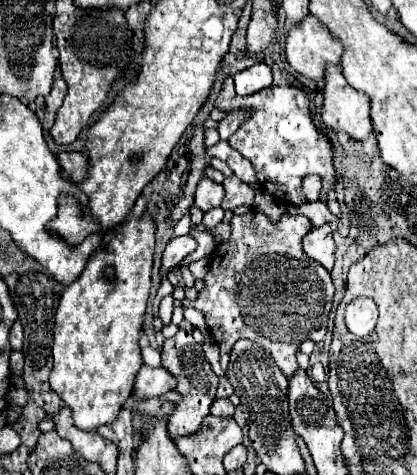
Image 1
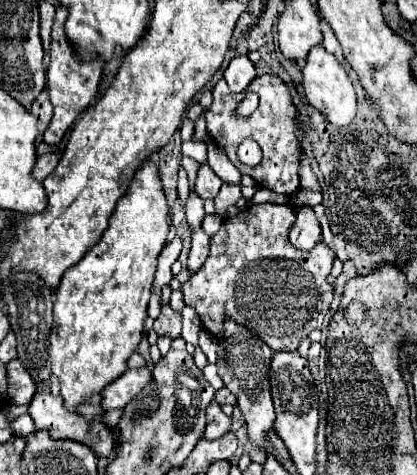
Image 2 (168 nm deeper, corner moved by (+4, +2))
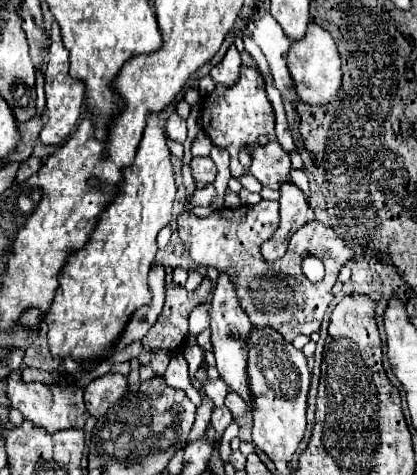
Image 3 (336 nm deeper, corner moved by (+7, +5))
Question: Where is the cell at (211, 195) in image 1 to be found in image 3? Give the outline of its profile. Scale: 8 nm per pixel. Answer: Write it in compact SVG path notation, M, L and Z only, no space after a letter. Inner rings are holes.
M193 157L191 161L191 173L195 177L195 181L203 181L205 185L215 181L215 163L211 161L211 157Z

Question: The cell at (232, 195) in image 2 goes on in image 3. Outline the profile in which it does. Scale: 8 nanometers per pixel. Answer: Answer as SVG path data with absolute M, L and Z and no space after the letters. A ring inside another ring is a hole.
M207 185L203 189L197 189L193 193L193 205L203 205L203 207L213 207L213 199L215 199L215 187Z

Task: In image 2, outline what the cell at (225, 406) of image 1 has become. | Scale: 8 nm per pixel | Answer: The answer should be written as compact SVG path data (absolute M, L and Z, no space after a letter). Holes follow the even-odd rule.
M212 402L208 406L206 418L208 418L208 422L206 422L206 430L204 430L204 436L202 436L204 440L216 440L216 438L220 438L222 434L226 434L230 430L232 418L226 416L216 402Z

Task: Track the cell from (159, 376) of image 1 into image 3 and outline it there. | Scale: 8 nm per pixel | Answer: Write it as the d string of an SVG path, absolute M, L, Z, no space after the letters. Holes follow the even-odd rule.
M107 373L103 377L97 377L85 387L85 407L93 417L99 417L123 397L127 387L129 381L121 373Z

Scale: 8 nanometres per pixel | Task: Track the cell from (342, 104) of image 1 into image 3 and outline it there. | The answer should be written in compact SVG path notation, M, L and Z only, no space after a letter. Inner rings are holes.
M311 23L305 39L291 43L289 55L287 55L287 67L289 67L295 91L301 97L301 101L319 107L319 105L331 105L333 101L339 99L341 77L343 77L341 59L339 59L337 45L335 45L333 37L319 25Z

